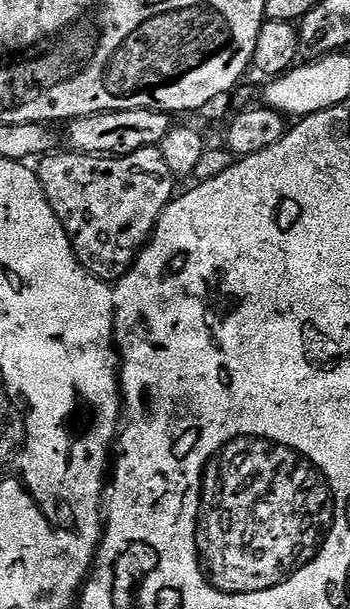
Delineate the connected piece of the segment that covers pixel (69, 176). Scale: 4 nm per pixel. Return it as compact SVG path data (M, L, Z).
M159 147L142 149L124 157L90 157L87 153L63 152L48 153L37 165L39 182L49 199L49 207L53 207L69 235L75 257L88 272L102 281L118 282L130 272L139 252L155 232L160 215L176 196L177 178L169 171L169 163L165 163Z

